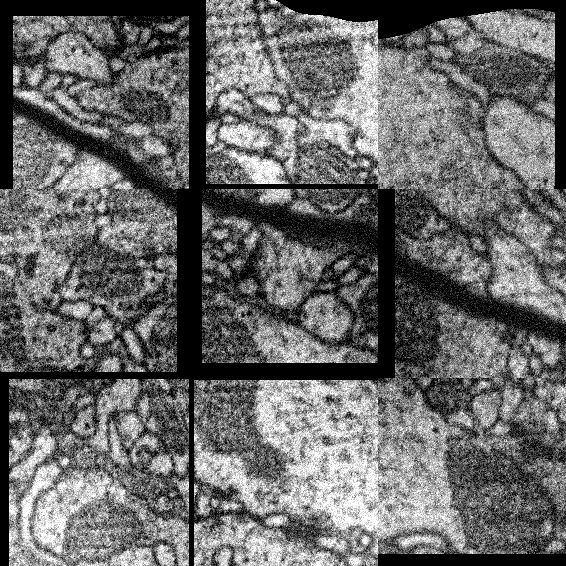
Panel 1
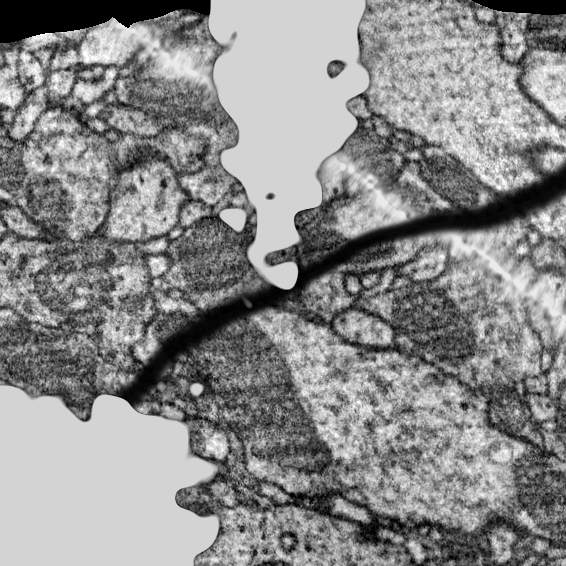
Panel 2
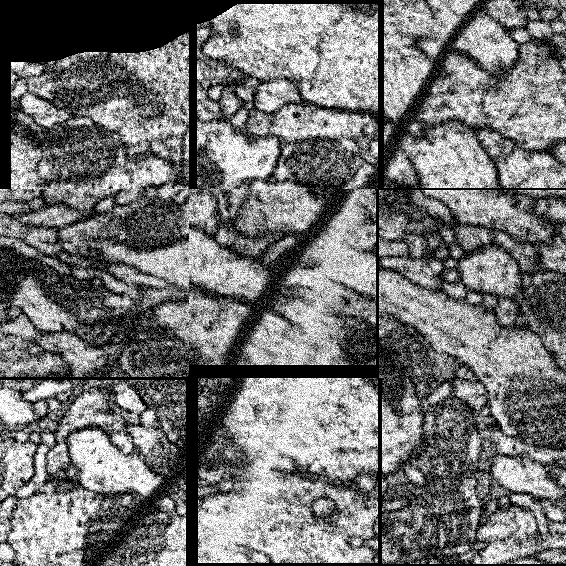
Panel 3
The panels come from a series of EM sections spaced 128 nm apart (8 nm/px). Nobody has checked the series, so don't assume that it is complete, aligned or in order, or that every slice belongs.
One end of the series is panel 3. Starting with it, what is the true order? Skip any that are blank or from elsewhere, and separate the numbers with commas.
3, 2, 1

